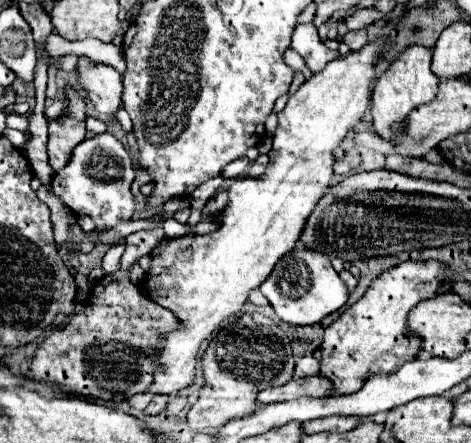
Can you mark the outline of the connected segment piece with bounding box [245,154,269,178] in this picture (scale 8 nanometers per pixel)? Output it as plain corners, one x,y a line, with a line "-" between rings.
259,154
259,158
255,162
251,162
251,166
247,168
245,174
247,176
253,176
253,178
261,176
265,172
265,168
267,168
267,162
269,162
269,156
267,154

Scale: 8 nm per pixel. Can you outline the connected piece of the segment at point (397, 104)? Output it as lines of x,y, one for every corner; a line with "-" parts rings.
409,46
405,48
389,68
375,80
371,90
371,114
373,114
373,132
379,134
383,140
393,140
391,126
407,118
411,110
419,104
427,104
437,96
439,78
431,72
431,50
425,46

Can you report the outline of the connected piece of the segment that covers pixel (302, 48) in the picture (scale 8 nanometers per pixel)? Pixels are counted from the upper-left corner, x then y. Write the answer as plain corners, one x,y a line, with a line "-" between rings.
301,24
295,28
291,48
303,56
311,72
319,72
321,68
325,68
325,64
339,58
339,52
329,50
321,44
321,38
313,24

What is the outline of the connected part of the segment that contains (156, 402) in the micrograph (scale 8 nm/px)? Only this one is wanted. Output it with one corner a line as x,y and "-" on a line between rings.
157,394
157,396
153,396
153,400
149,402
149,406
145,408
145,414
151,414
151,416
155,416
155,414
159,414
159,412
165,408
165,404
167,404
167,396
163,396
163,394

